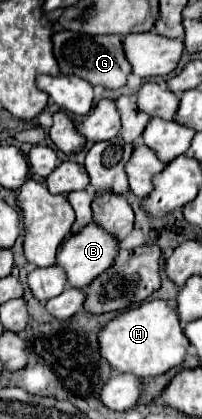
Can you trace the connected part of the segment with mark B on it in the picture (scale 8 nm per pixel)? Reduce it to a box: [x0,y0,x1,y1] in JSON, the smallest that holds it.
[57,222,119,288]

